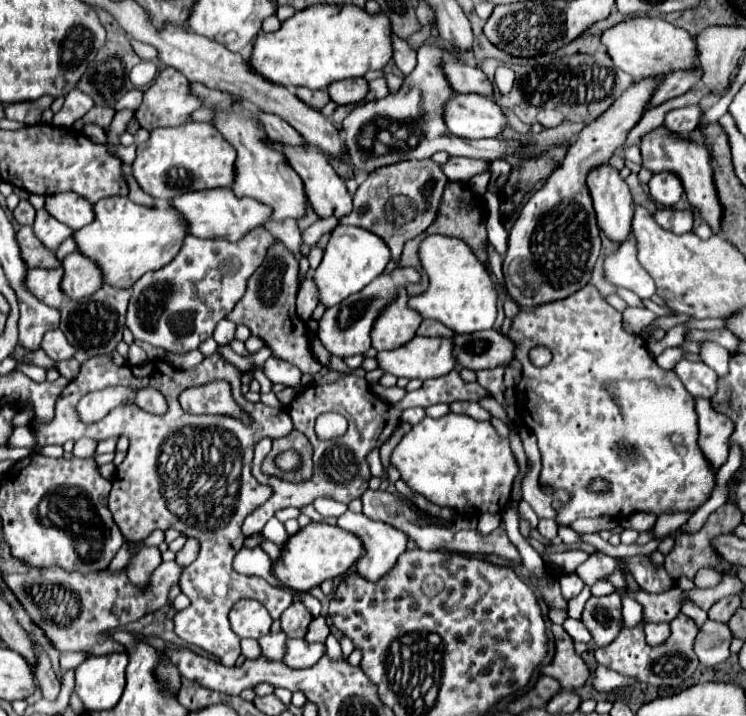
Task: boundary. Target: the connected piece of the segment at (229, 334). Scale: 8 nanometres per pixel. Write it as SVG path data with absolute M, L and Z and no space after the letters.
M223 319L217 323L215 327L215 333L213 333L213 339L219 343L219 345L227 345L233 341L233 333L235 333L235 323Z

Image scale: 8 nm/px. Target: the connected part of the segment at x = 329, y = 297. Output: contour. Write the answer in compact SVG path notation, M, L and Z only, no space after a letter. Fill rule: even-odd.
M337 225L325 247L321 265L313 271L313 281L317 285L319 303L325 307L331 307L347 299L349 295L361 291L365 285L369 285L375 277L383 273L389 259L391 259L391 253L387 251L387 245L375 233L363 231L359 227Z

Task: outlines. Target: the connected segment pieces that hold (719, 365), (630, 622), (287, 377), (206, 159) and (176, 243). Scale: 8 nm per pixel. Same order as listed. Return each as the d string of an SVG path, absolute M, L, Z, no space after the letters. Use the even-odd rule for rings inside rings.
M703 341L701 343L701 349L699 351L699 357L705 365L709 365L717 375L725 375L727 373L727 361L729 361L729 351L723 349L719 343L713 343L713 341Z
M617 588L616 591L622 595L622 627L634 627L642 620L643 608L624 589Z
M269 357L263 365L263 373L273 381L273 383L283 383L287 387L297 387L301 383L301 371L287 363L287 361L281 361L281 359L275 359L275 357Z
M187 121L179 127L167 127L167 129L153 129L147 143L137 147L137 157L133 163L133 177L141 185L145 193L149 193L155 199L173 199L187 191L199 191L199 189L215 189L215 187L231 187L235 181L235 149L219 131L215 131L213 123L197 123Z
M107 197L93 205L95 219L87 227L73 233L79 253L89 255L103 275L103 283L117 289L131 289L137 279L141 279L147 271L157 271L167 265L179 251L185 227L181 215L171 209L149 209L135 205L127 197Z

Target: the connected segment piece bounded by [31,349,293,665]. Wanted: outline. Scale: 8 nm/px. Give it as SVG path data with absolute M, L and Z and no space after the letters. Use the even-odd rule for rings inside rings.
M219 349L205 357L193 369L175 369L167 361L149 361L145 365L113 365L107 355L91 357L81 365L79 375L63 389L55 403L55 415L51 421L31 423L31 431L37 439L33 453L39 453L45 445L63 445L67 439L91 437L95 441L107 439L111 435L127 435L131 445L127 457L117 467L113 489L109 495L109 511L121 533L129 539L145 539L153 529L177 529L187 537L197 537L201 541L199 557L183 571L179 581L181 591L191 599L191 605L175 615L175 633L189 645L197 645L207 653L213 653L223 665L235 665L239 657L239 637L231 631L227 613L243 597L257 599L265 603L273 619L293 603L293 593L269 585L263 577L237 573L233 559L243 547L241 523L271 497L271 487L261 485L253 473L253 449L263 437L283 437L291 431L291 417L287 411L267 407L263 403L249 403L241 393L243 373L223 359ZM211 379L227 379L231 385L233 398L239 405L251 405L251 417L259 425L261 433L255 435L241 421L225 415L191 415L180 407L179 396L183 389L207 383ZM105 385L153 385L161 387L169 401L165 415L151 415L139 407L125 405L113 409L99 423L83 423L75 405L83 395L95 387Z

